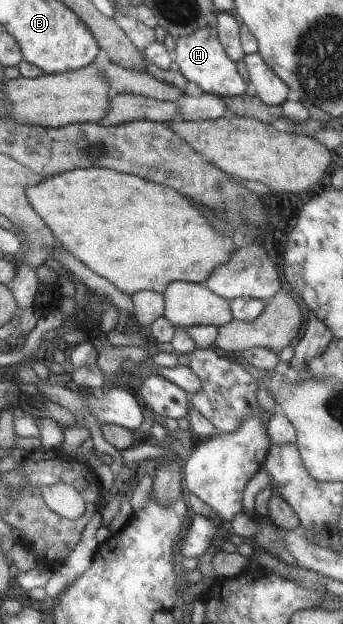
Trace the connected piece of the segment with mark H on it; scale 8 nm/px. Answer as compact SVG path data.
M202 27L193 33L175 38L174 59L178 71L188 82L194 82L204 93L221 96L238 96L247 92L244 78L236 71L236 63L226 57L218 41L217 30L212 27Z

